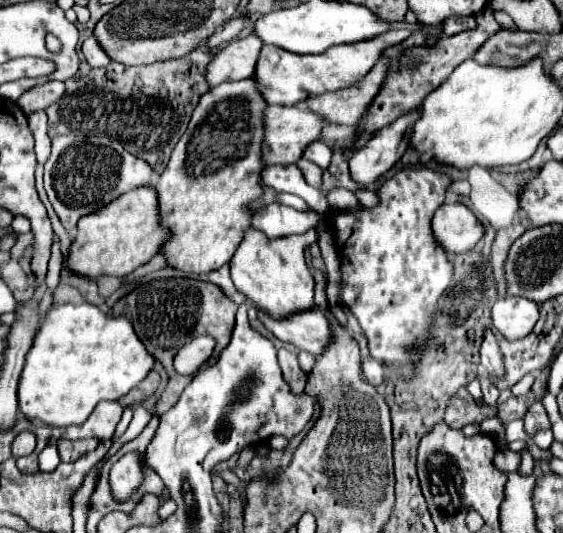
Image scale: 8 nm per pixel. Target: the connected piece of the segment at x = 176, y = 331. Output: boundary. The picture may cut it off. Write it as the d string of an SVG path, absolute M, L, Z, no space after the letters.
M172 277L172 279L158 279L152 283L144 283L114 305L114 315L116 317L124 315L132 321L138 339L146 345L148 353L162 363L162 367L168 373L168 385L154 405L156 415L166 413L178 401L182 389L194 377L194 375L178 375L172 367L174 355L182 347L182 341L200 335L210 335L216 341L216 347L212 359L206 363L212 363L230 341L236 309L238 309L236 303L232 303L216 285L196 279L186 279L186 277Z

